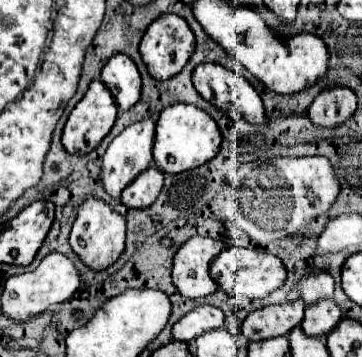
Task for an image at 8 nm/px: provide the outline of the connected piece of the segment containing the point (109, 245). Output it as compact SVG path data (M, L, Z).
M87 196L79 208L77 218L69 236L73 252L93 270L103 270L111 266L125 248L125 218L117 214L105 200L97 200L95 196Z

